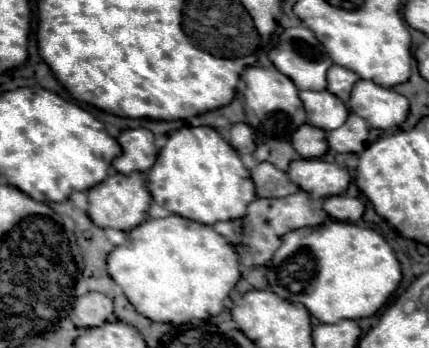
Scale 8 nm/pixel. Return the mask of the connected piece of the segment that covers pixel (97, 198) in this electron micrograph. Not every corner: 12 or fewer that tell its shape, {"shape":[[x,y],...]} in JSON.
{"shape":[[142,172],[112,174],[88,190],[96,226],[132,230],[152,196]]}

